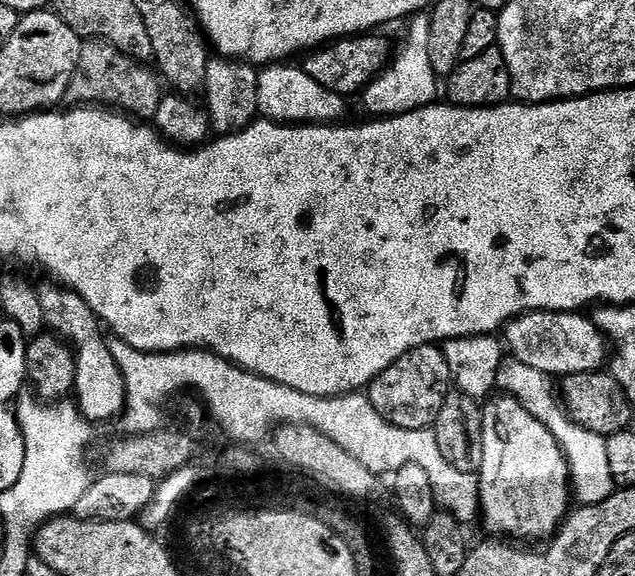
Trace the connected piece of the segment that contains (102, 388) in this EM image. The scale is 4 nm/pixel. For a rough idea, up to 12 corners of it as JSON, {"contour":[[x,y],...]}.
{"contour":[[53,280],[37,294],[45,329],[74,352],[72,394],[92,424],[126,408],[102,323]]}

